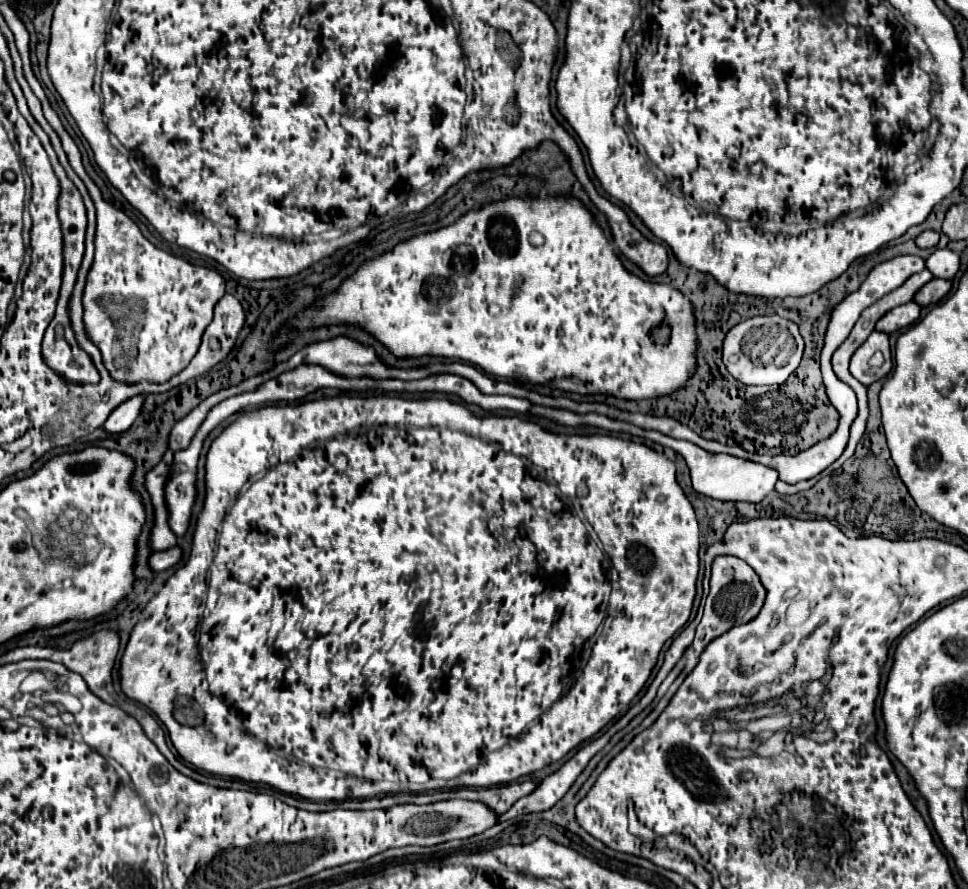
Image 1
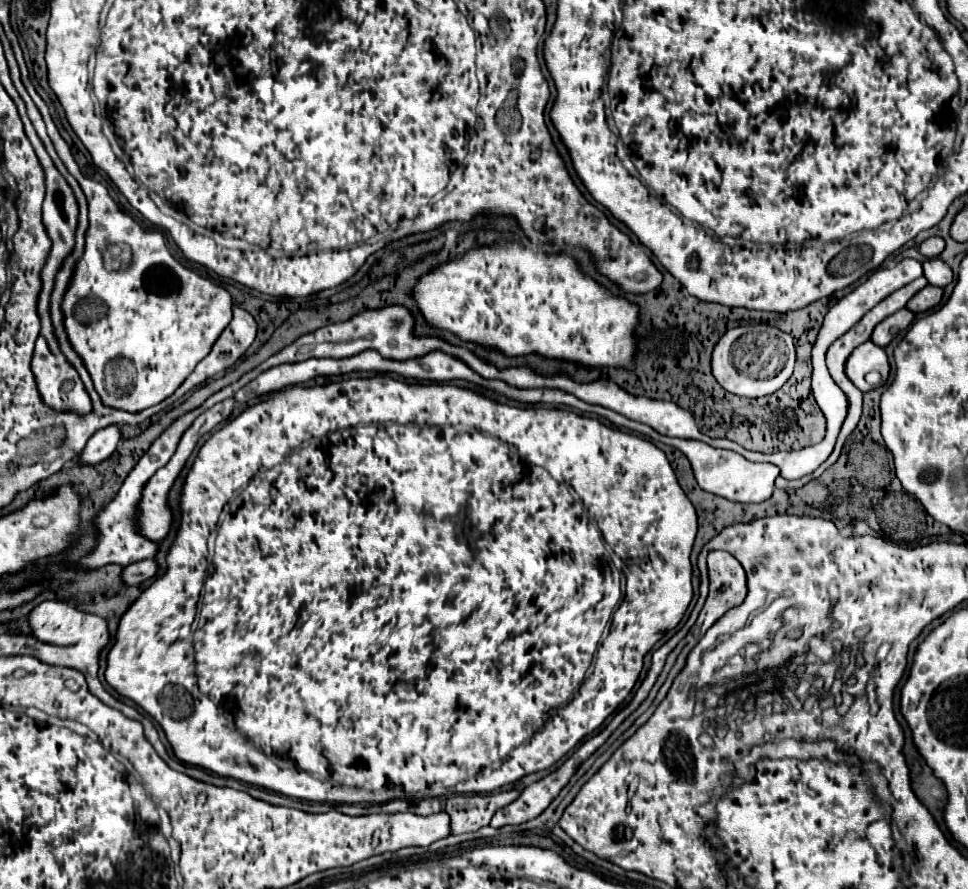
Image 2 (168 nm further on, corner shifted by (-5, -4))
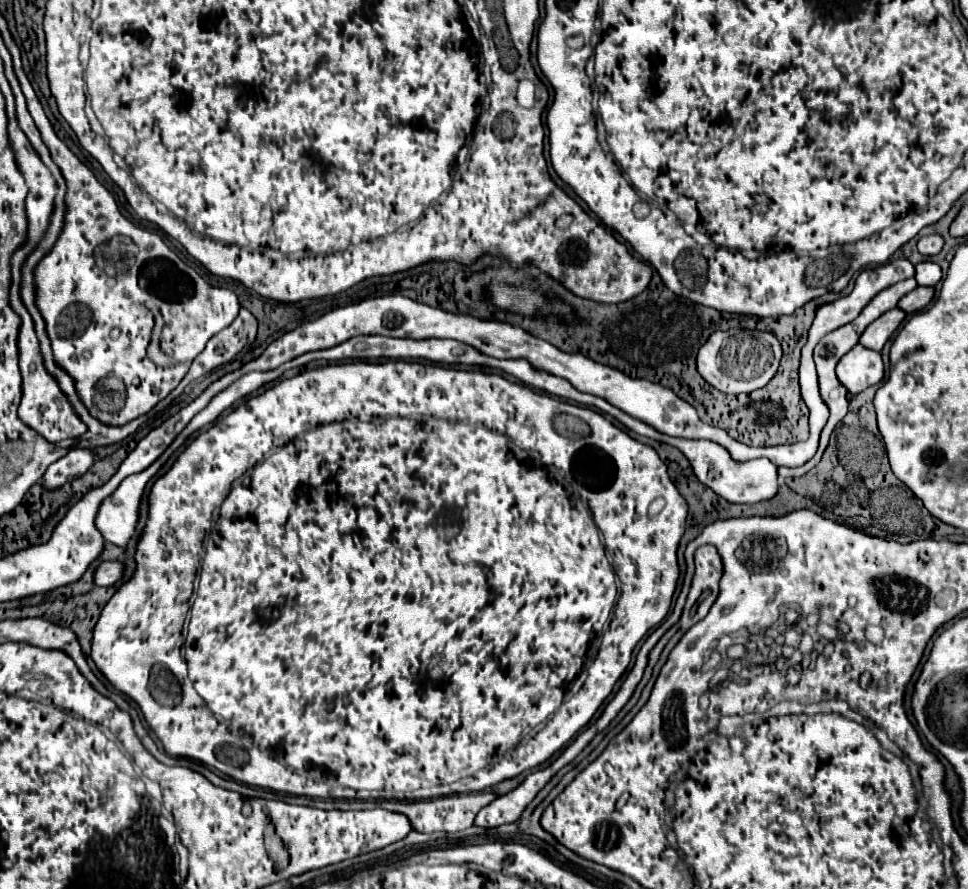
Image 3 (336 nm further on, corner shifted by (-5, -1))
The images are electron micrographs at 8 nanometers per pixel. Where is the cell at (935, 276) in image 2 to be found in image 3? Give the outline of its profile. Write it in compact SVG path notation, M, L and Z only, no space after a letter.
M921 262L915 266L915 278L921 286L935 286L941 280L941 266L935 262Z

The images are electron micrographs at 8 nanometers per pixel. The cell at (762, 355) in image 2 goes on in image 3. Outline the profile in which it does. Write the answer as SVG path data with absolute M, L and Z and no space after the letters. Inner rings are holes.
M717 330L709 336L709 340L699 348L697 354L697 370L699 374L717 390L727 394L749 394L753 390L763 388L779 370L783 358L781 342L771 332L757 332L757 330ZM721 346L723 346L723 368L721 368ZM739 356L739 362L737 362Z

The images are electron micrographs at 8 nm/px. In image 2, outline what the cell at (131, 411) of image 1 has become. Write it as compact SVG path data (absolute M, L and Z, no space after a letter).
M107 427L103 431L97 431L85 445L85 449L79 455L79 463L81 465L97 465L101 461L105 461L117 447L117 443L121 441L121 429L115 427Z

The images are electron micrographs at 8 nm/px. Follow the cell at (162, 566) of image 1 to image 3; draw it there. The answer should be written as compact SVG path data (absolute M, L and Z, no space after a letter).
M101 562L101 566L95 572L95 584L97 586L111 586L123 578L123 572L125 572L123 562Z

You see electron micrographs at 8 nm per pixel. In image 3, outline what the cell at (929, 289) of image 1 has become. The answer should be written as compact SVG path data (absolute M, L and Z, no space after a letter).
M917 286L913 292L909 292L907 296L903 296L897 306L903 312L913 314L917 310L923 310L933 300L933 294L935 294L935 288L931 288L931 286Z

